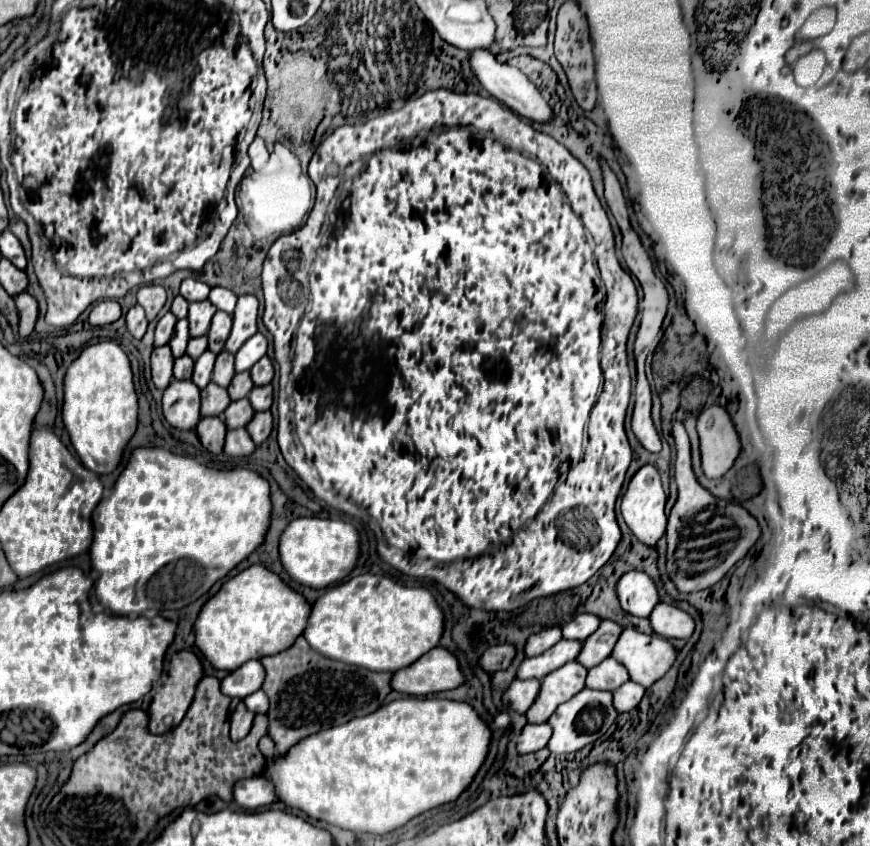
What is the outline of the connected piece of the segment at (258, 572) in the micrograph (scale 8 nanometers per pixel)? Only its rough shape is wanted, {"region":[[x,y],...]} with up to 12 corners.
{"region":[[264,565],[226,581],[196,621],[216,669],[288,649],[312,605]]}

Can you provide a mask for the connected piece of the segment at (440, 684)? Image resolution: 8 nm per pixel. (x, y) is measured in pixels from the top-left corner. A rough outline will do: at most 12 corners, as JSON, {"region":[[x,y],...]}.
{"region":[[436,647],[394,673],[392,687],[430,695],[466,683],[454,653]]}

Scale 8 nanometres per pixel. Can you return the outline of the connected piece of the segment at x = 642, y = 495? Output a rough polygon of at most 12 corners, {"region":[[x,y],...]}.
{"region":[[644,465],[622,497],[632,533],[656,545],[666,531],[666,491]]}

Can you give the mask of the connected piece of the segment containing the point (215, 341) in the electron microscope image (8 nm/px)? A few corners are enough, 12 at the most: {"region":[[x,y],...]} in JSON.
{"region":[[216,311],[208,349],[218,355],[232,329],[232,315]]}

